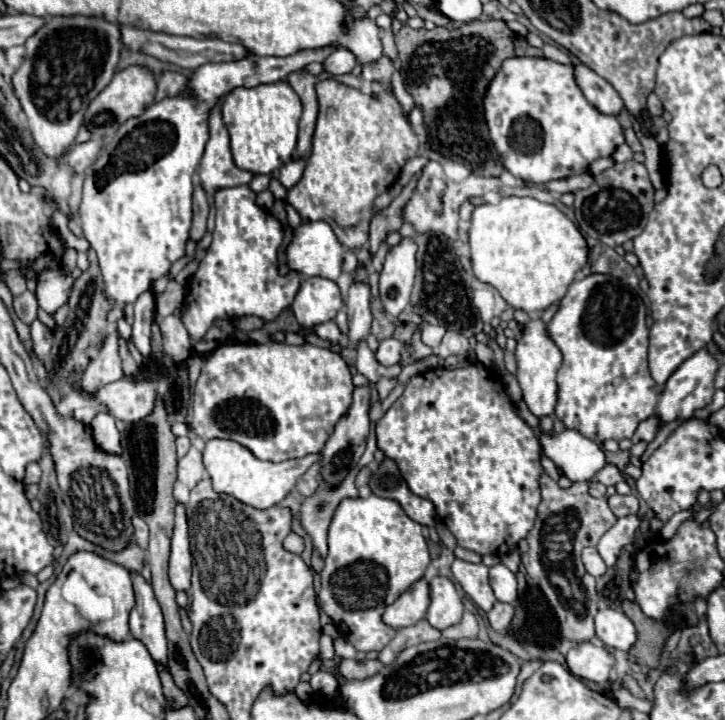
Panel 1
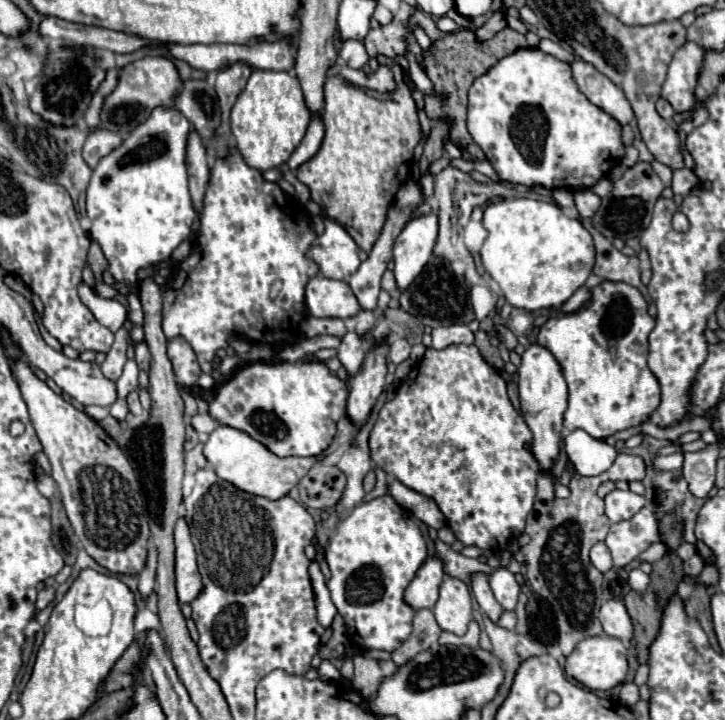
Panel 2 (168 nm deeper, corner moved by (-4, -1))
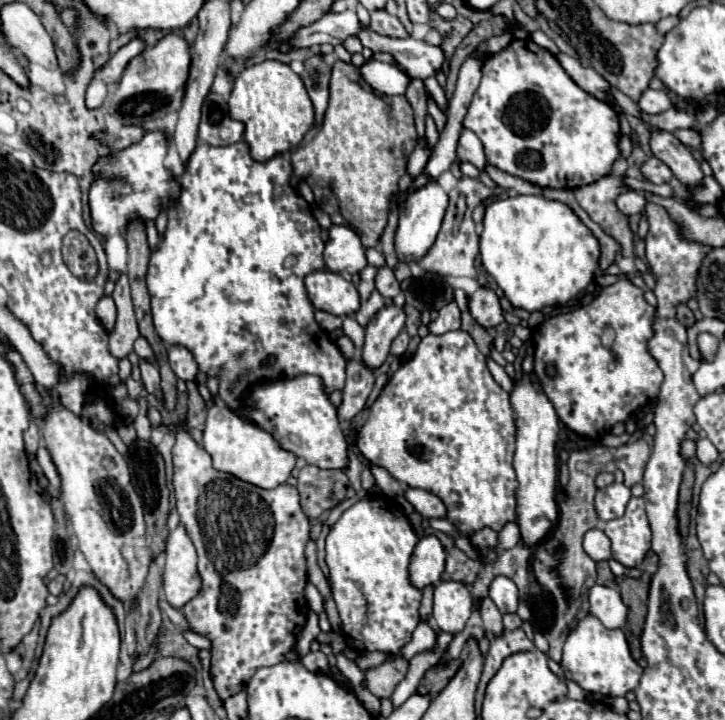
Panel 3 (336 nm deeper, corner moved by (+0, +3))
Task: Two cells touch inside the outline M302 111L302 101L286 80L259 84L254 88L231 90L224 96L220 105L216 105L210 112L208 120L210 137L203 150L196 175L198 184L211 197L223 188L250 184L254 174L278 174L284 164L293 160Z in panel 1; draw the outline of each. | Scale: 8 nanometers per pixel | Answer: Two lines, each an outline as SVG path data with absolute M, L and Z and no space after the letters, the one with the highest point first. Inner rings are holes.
M286 80L259 84L254 88L234 88L224 96L220 111L238 168L253 175L276 175L284 164L293 160L303 106Z
M220 105L212 108L208 126L210 137L203 150L196 175L198 184L209 197L223 188L250 184L253 174L234 164L228 130L222 121Z

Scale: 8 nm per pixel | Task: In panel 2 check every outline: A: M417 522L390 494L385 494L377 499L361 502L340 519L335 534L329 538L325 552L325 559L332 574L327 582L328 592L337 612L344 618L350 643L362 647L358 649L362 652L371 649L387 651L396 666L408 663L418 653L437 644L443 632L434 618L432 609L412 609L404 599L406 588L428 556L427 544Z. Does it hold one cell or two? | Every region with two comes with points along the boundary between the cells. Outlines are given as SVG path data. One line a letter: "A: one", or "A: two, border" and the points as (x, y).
A: two, border (415, 610), (410, 634), (391, 654)

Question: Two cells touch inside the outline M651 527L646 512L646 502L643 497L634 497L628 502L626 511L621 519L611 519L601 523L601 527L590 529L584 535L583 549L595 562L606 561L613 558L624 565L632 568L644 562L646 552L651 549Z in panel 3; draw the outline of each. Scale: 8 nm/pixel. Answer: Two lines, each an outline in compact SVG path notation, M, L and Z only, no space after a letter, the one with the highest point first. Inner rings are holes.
M634 497L628 502L626 511L621 519L611 519L601 523L602 530L611 541L612 558L624 565L625 568L632 568L644 562L646 552L651 549L651 527L646 512L646 502L643 497Z
M602 527L590 529L584 535L583 549L595 562L606 561L612 558L611 541L604 534Z

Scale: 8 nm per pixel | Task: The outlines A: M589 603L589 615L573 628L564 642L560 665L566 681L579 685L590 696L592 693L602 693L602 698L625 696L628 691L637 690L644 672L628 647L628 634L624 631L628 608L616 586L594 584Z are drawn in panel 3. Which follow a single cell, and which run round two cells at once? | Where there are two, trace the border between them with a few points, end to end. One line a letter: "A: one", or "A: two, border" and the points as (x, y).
A: two, border (589, 614), (593, 614), (607, 628), (621, 627), (623, 629)

